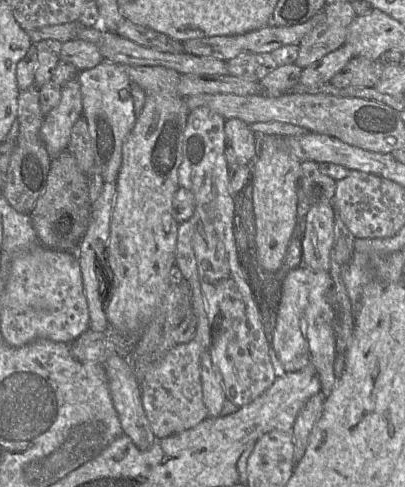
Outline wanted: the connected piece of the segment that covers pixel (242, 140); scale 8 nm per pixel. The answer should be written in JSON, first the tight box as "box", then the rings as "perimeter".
{"box":[225,119,258,167],"perimeter":[[[227,119],[225,129],[225,158],[228,167],[251,165],[258,155],[258,139],[244,121]]]}

